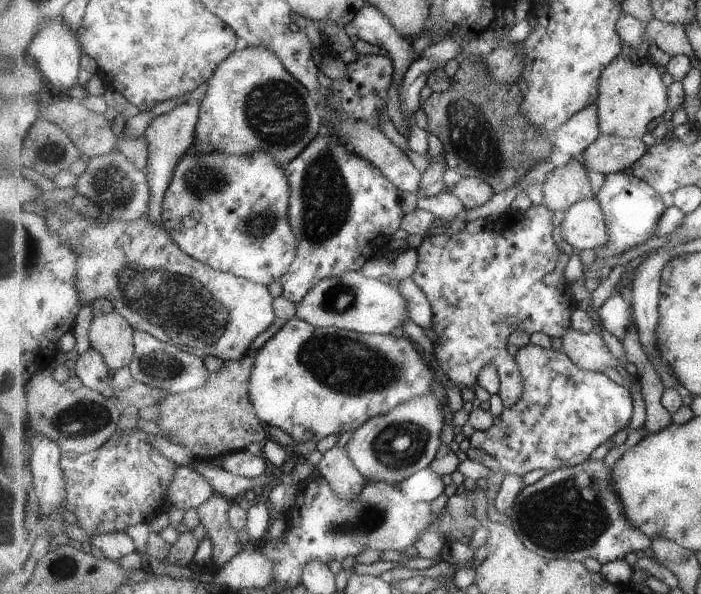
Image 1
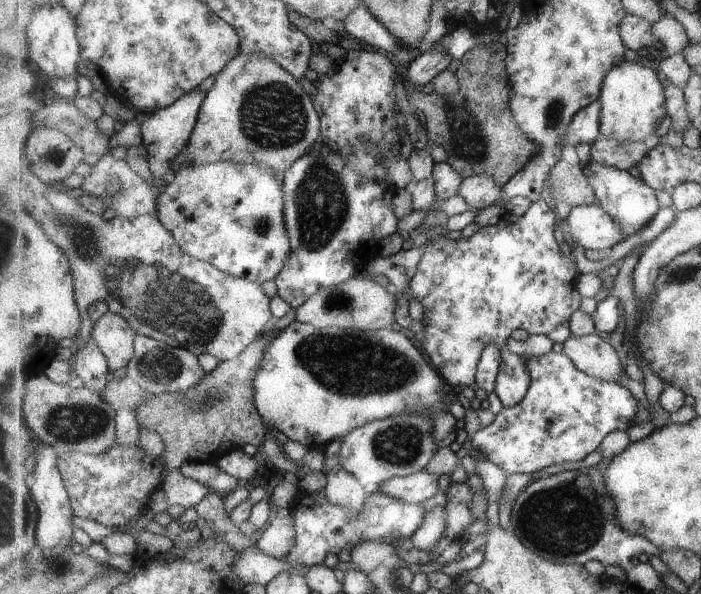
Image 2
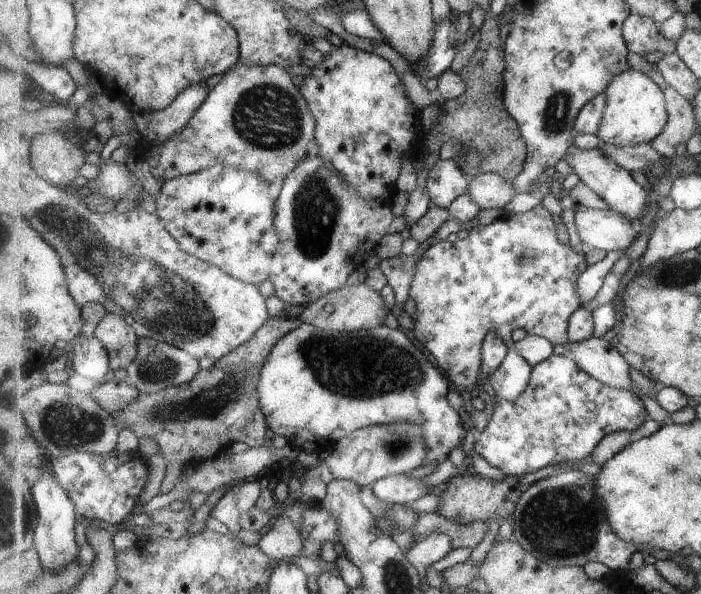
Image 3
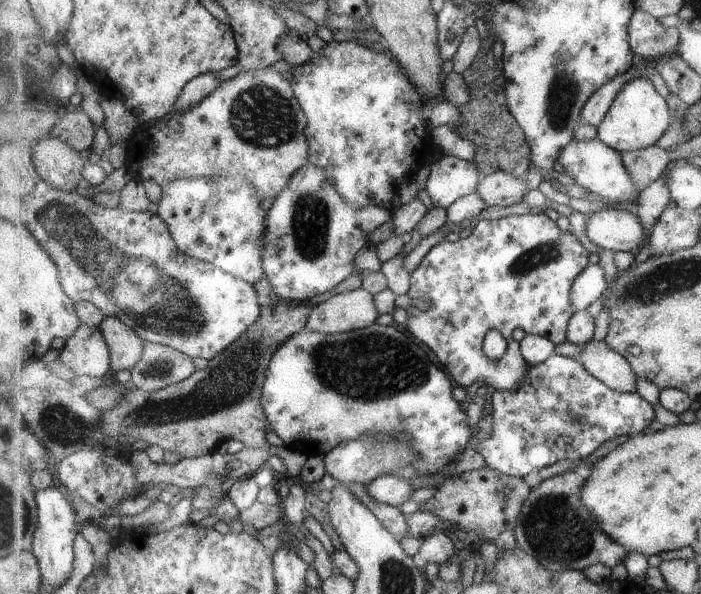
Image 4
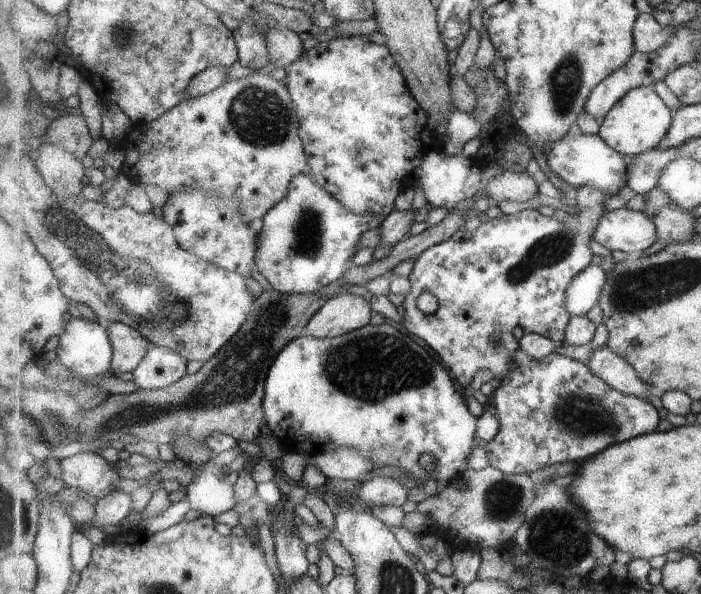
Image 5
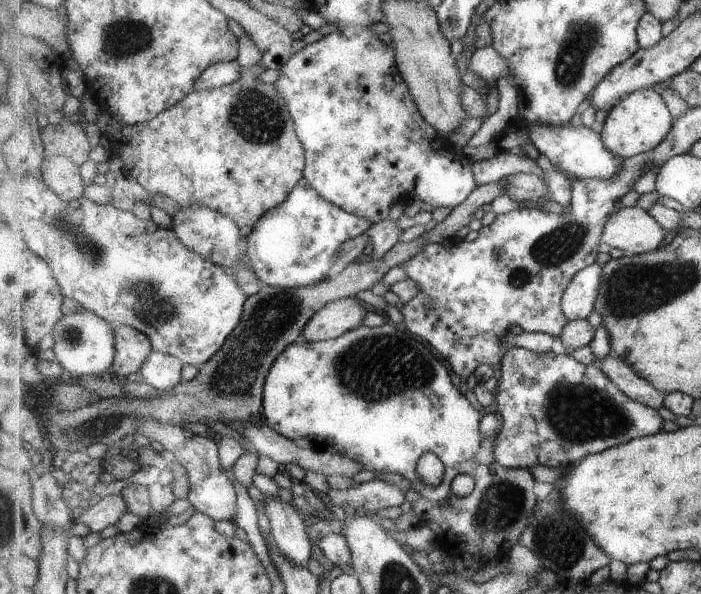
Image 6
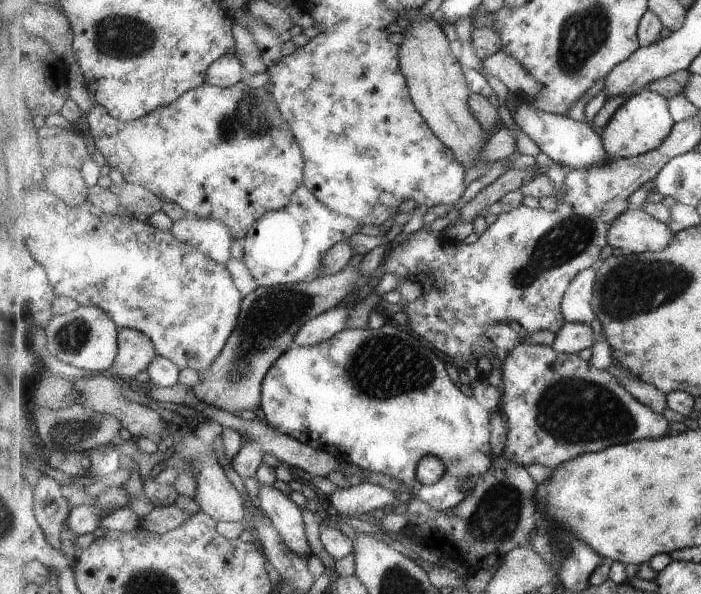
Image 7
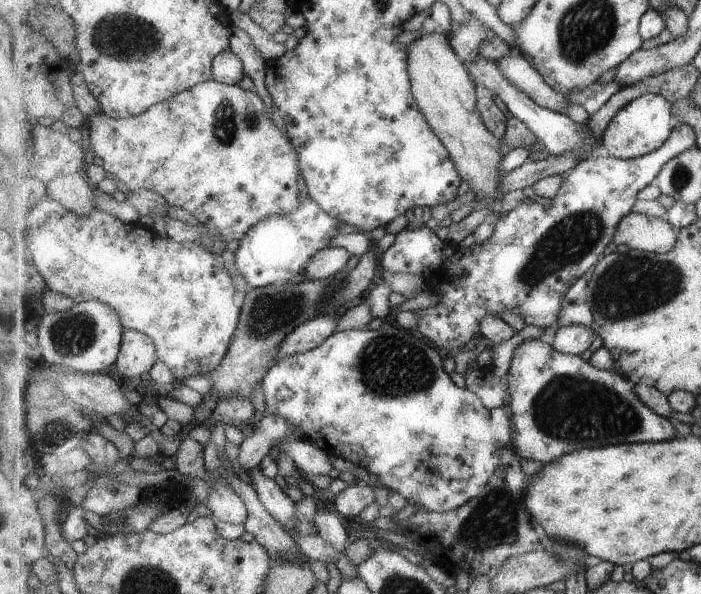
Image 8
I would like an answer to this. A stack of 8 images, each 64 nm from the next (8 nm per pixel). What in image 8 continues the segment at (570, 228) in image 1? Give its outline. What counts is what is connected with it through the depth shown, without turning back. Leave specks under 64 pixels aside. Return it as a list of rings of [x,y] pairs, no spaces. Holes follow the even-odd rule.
[[[629,213],[619,224],[614,244],[625,244],[655,254],[667,254],[677,246],[679,229],[668,220],[650,217],[646,214]]]

